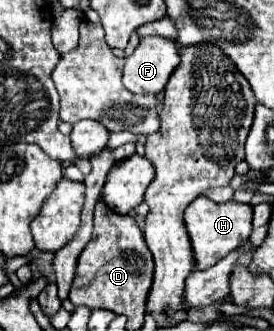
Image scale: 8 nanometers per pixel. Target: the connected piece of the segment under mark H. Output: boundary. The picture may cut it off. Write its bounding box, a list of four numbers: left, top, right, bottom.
[184,197,252,269]

